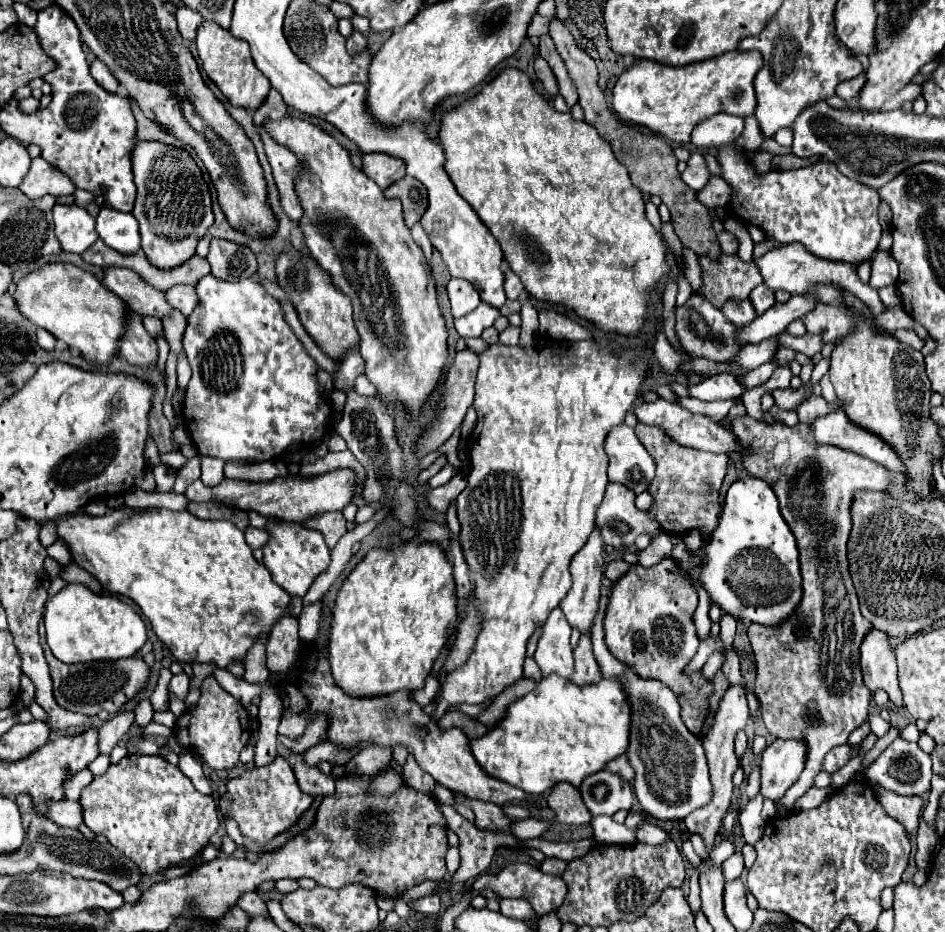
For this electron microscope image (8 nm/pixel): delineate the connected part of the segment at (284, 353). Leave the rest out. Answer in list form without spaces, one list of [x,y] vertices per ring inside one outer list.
[[[213,275],[203,277],[197,283],[201,305],[191,313],[185,335],[183,351],[193,369],[193,377],[187,385],[187,409],[183,409],[183,421],[197,445],[197,455],[178,470],[173,492],[183,494],[188,485],[200,478],[200,457],[211,455],[225,463],[253,463],[269,461],[285,453],[291,445],[317,445],[329,431],[331,405],[319,393],[317,363],[305,351],[293,329],[283,317],[281,305],[273,299],[265,287],[253,279],[221,281]]]

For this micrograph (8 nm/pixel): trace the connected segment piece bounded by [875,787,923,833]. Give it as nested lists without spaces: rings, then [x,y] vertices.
[[[875,787],[875,793],[877,793],[877,801],[883,805],[889,817],[903,823],[909,833],[917,829],[923,809],[921,797],[897,797],[895,793],[889,793],[887,789],[881,787]]]

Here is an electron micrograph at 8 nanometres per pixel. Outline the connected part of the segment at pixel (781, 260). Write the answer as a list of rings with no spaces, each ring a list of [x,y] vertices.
[[[781,245],[775,247],[771,251],[767,251],[761,259],[755,261],[765,285],[769,285],[771,289],[785,289],[789,293],[807,293],[813,285],[835,285],[845,289],[847,293],[853,293],[855,297],[859,297],[861,301],[865,301],[865,305],[869,305],[873,309],[873,315],[879,315],[883,311],[883,303],[879,301],[877,289],[871,289],[869,285],[861,283],[861,279],[857,277],[855,265],[849,263],[841,263],[841,261],[827,261],[827,259],[819,259],[815,255],[811,255],[803,245]]]

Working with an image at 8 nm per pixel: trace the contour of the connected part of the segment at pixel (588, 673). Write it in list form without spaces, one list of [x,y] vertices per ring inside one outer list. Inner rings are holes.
[[[581,637],[579,645],[575,649],[575,671],[571,675],[571,681],[575,685],[585,685],[585,683],[593,683],[599,679],[601,679],[601,671],[593,657],[591,641],[589,641],[589,637]]]

